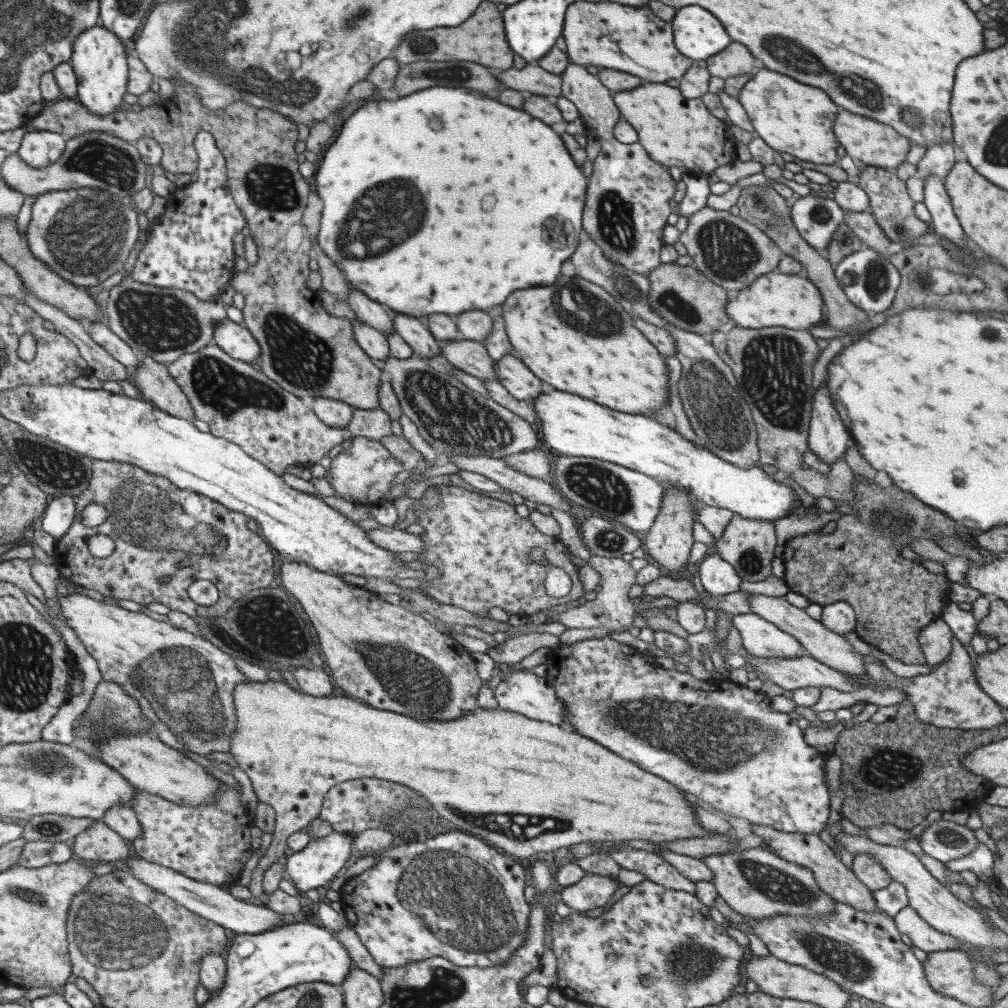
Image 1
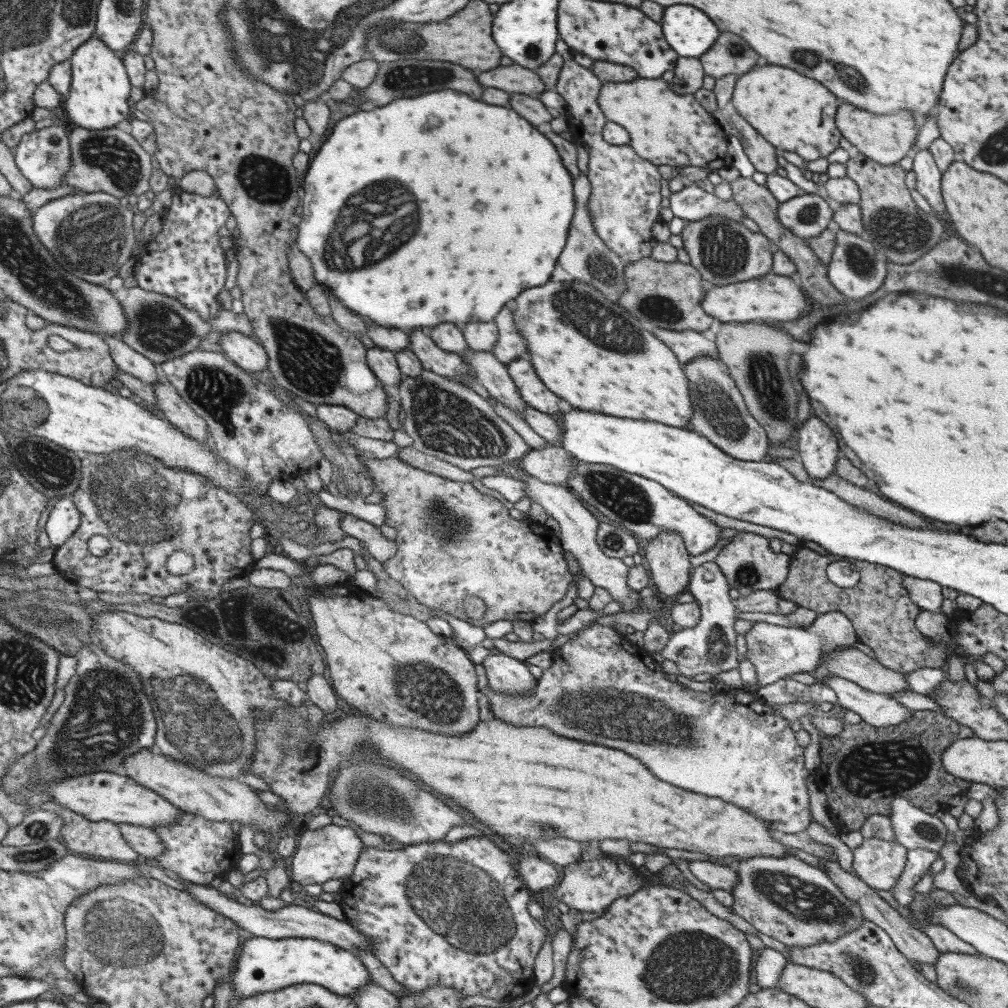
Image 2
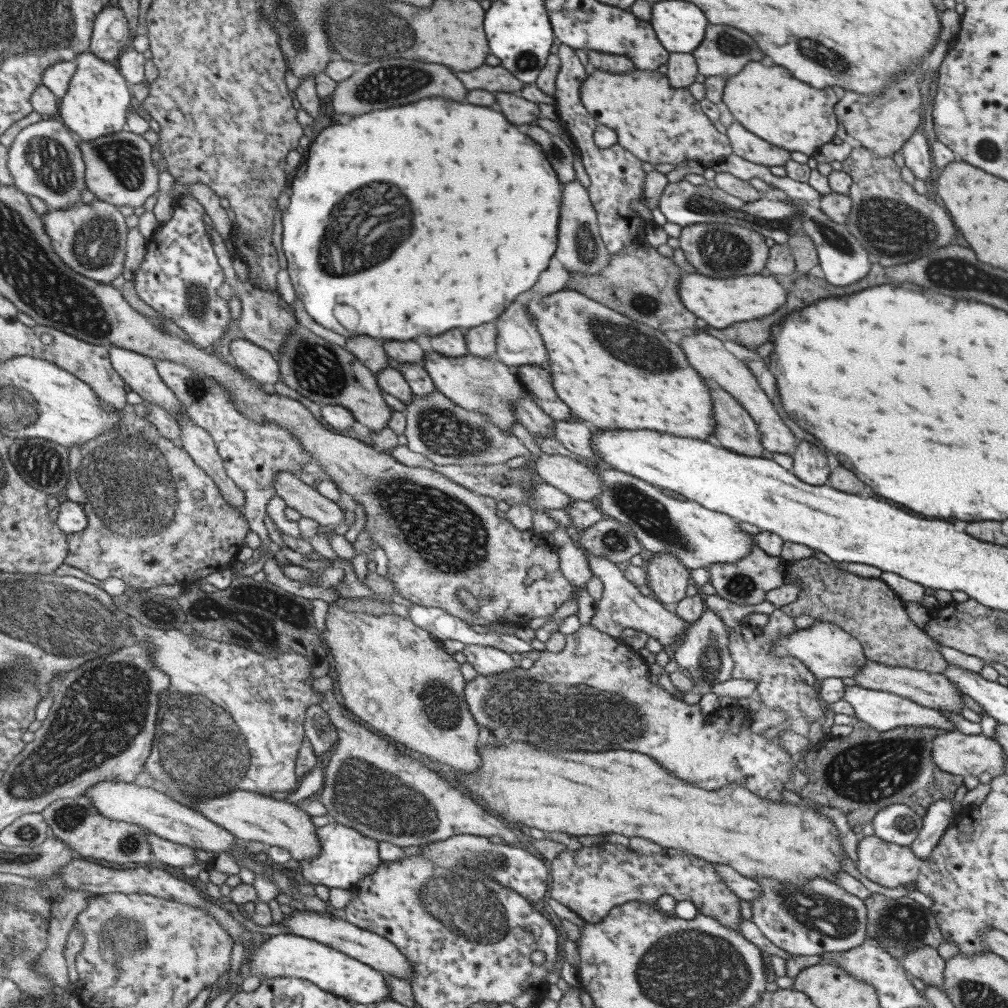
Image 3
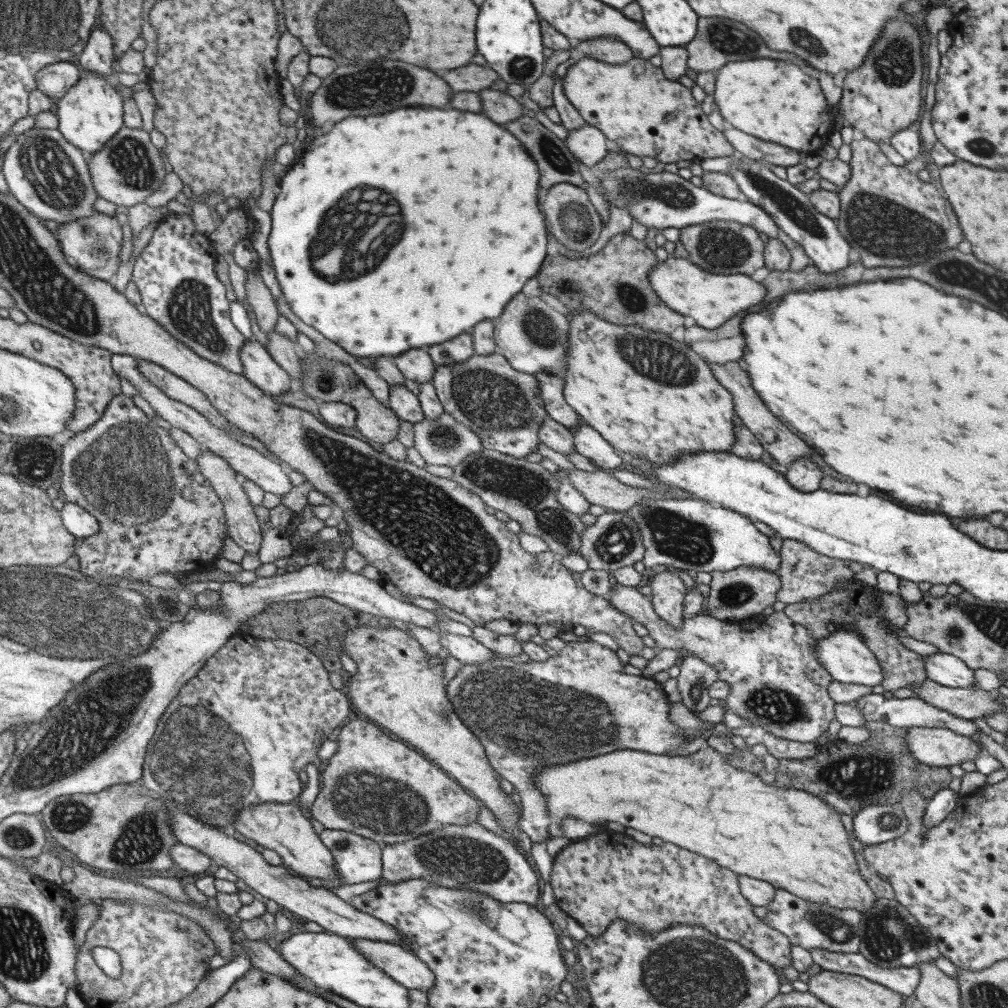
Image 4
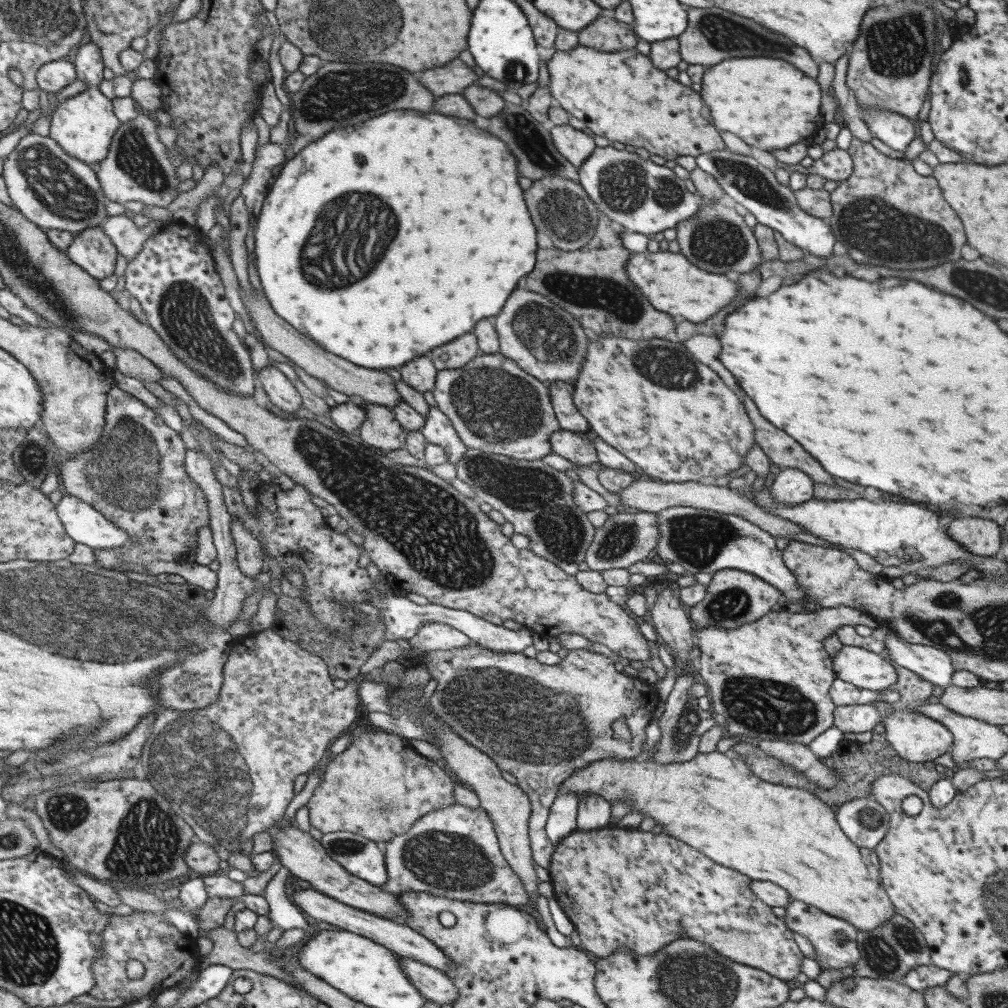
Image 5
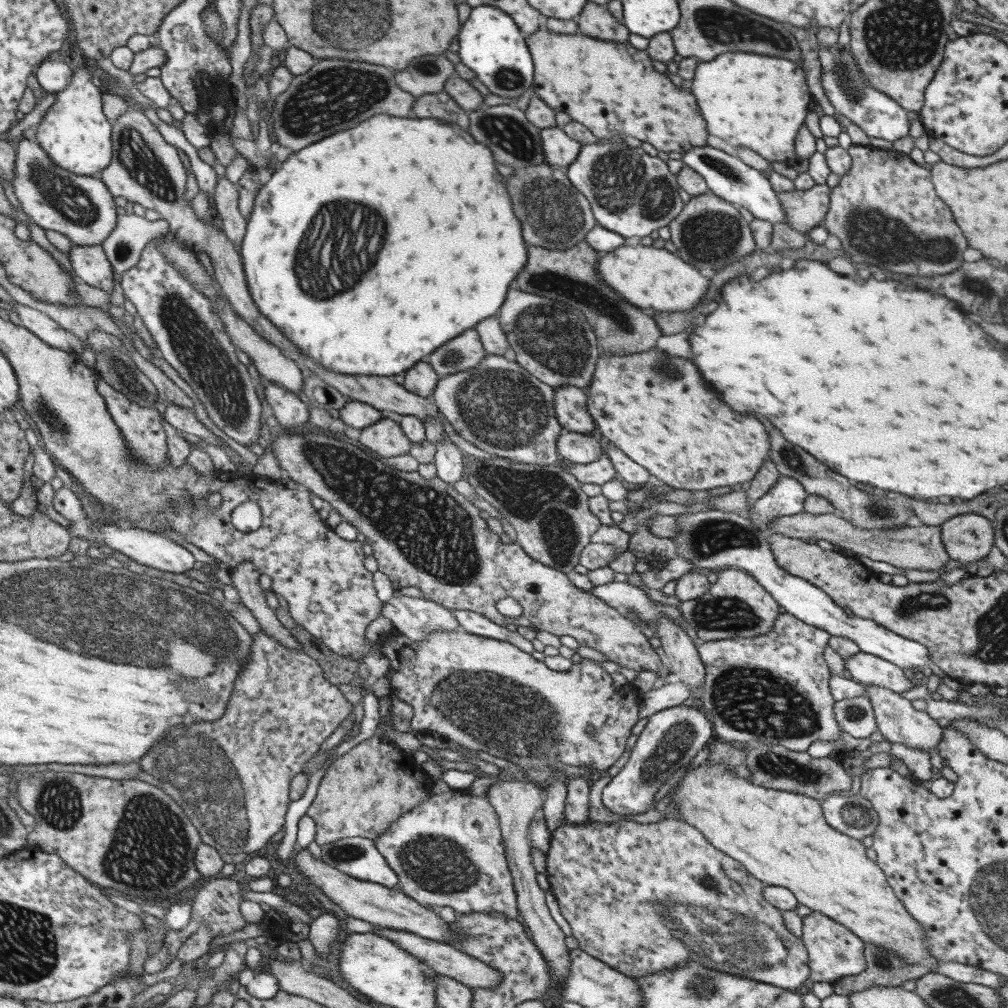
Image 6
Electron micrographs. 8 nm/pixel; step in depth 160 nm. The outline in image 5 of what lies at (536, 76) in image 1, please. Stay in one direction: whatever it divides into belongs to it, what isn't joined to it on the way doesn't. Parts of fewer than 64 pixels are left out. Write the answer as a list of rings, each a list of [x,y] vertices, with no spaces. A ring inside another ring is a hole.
[[[451,60],[449,64],[433,70],[423,70],[419,74],[419,82],[431,90],[435,97],[445,94],[462,94],[465,88],[476,84],[477,74],[467,68],[461,60]]]

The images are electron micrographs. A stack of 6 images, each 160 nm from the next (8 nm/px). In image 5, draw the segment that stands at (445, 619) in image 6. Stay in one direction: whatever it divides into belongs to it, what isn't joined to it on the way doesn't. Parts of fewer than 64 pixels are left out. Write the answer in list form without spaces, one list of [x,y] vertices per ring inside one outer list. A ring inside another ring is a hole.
[[[426,622],[408,638],[412,651],[451,650],[469,645],[470,638],[448,624]]]

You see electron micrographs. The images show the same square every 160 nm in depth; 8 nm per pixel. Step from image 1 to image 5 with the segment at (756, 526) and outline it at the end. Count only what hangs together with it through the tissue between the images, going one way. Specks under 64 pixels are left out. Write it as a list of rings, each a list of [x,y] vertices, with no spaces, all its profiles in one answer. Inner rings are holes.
[[[723,569],[711,574],[706,593],[701,602],[687,608],[687,614],[693,628],[704,629],[715,626],[734,629],[742,624],[759,620],[771,610],[771,606],[781,596],[772,584],[742,570]]]

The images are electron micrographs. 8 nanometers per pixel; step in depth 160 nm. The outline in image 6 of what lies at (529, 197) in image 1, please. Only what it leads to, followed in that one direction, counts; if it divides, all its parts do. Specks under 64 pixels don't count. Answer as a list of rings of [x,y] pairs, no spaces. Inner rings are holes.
[[[387,114],[367,118],[367,122],[361,122],[351,130],[333,134],[331,138],[315,142],[315,146],[293,152],[282,163],[281,169],[275,171],[257,192],[243,240],[243,266],[253,298],[263,314],[278,326],[279,332],[295,343],[302,353],[329,370],[366,377],[391,376],[410,369],[417,361],[421,361],[421,356],[431,354],[431,351],[445,345],[445,342],[451,341],[467,328],[474,329],[473,324],[479,320],[495,314],[503,304],[509,282],[517,277],[527,260],[527,251],[521,238],[521,224],[511,212],[511,202],[505,192],[503,178],[495,170],[491,152],[483,144],[473,142],[473,138],[459,126],[451,126],[435,118],[397,118]],[[375,234],[383,238],[383,242],[375,242]],[[303,242],[310,248],[310,260],[297,260],[299,246]],[[321,250],[329,252],[331,260],[318,260]],[[303,270],[307,282],[303,282]],[[329,296],[337,298],[327,300]]]

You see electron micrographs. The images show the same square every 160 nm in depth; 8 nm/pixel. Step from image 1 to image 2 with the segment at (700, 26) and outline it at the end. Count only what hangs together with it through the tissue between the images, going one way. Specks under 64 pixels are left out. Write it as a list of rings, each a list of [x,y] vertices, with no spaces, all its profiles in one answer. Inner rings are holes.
[[[667,6],[659,24],[664,39],[679,57],[698,59],[719,36],[715,24],[693,6]]]

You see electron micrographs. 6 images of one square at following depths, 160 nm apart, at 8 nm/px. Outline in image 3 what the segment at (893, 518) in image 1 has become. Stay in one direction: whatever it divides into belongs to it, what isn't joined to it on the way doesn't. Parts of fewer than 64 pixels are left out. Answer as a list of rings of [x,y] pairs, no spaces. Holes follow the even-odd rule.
[[[807,557],[787,564],[785,581],[796,580],[800,589],[793,602],[779,609],[791,618],[808,614],[815,621],[840,626],[862,644],[864,657],[873,662],[943,674],[948,662],[938,653],[938,642],[909,620],[903,601],[895,592],[881,579],[854,575],[839,568],[837,563],[823,563],[815,557]]]

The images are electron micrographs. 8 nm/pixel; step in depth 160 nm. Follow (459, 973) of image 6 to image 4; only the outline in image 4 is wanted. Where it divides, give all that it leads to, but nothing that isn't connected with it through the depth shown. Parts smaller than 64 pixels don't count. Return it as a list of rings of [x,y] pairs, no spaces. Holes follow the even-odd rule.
[[[166,801],[166,803],[170,806],[171,825],[173,825],[174,835],[179,843],[192,846],[208,854],[218,866],[224,866],[243,880],[247,886],[266,899],[274,900],[284,909],[288,909],[298,919],[316,922],[327,932],[351,939],[377,939],[390,942],[411,953],[411,946],[406,946],[402,942],[404,938],[392,926],[357,910],[351,903],[345,902],[345,900],[341,900],[339,896],[333,894],[326,886],[311,886],[301,876],[295,876],[295,873],[289,874],[289,870],[286,870],[284,865],[273,866],[270,862],[267,862],[263,853],[257,852],[255,847],[252,848],[249,844],[233,838],[224,828],[203,823],[201,819],[195,819],[189,814],[179,812],[171,802]]]

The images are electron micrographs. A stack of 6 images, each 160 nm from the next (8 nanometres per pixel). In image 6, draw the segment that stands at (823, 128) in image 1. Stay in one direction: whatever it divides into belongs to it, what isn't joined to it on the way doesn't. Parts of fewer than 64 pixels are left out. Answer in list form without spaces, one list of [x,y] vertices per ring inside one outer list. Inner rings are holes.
[[[719,54],[709,62],[700,61],[694,70],[690,93],[695,97],[698,112],[705,121],[708,134],[725,140],[730,146],[745,146],[768,162],[794,163],[795,135],[803,125],[805,112],[812,106],[812,95],[805,83],[805,73],[798,65],[784,58],[759,54]]]

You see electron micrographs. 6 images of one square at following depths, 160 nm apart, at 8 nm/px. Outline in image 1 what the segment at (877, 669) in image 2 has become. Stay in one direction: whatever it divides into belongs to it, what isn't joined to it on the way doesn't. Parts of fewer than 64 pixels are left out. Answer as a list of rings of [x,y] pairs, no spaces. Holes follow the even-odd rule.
[[[750,593],[746,598],[750,612],[774,624],[779,630],[795,637],[795,640],[804,647],[811,658],[822,665],[843,674],[845,677],[863,676],[862,655],[857,653],[842,636],[825,628],[818,620],[809,617],[803,609],[787,603],[783,597],[765,596]]]

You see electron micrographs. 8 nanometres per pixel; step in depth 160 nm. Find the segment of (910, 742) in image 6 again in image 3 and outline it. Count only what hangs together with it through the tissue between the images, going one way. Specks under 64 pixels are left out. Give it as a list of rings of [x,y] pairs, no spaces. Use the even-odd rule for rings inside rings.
[[[957,730],[946,731],[945,734],[939,734],[931,743],[931,760],[939,770],[947,772],[952,776],[979,776],[987,772],[992,777],[1005,773],[1003,761],[1006,755],[1001,746],[990,738],[979,734],[963,734]]]

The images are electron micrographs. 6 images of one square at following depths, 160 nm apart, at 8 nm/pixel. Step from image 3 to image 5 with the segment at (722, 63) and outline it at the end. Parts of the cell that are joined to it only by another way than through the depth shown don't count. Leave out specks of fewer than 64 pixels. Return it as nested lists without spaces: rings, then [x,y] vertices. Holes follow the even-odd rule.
[[[689,8],[687,10],[687,26],[685,30],[676,37],[680,59],[689,64],[700,64],[701,66],[713,66],[727,58],[741,58],[741,56],[771,56],[781,58],[793,64],[797,70],[807,74],[811,78],[818,75],[818,62],[803,48],[795,46],[787,38],[773,34],[769,30],[763,30],[763,26],[757,26],[755,22],[741,18],[737,14],[719,10],[719,8]]]

